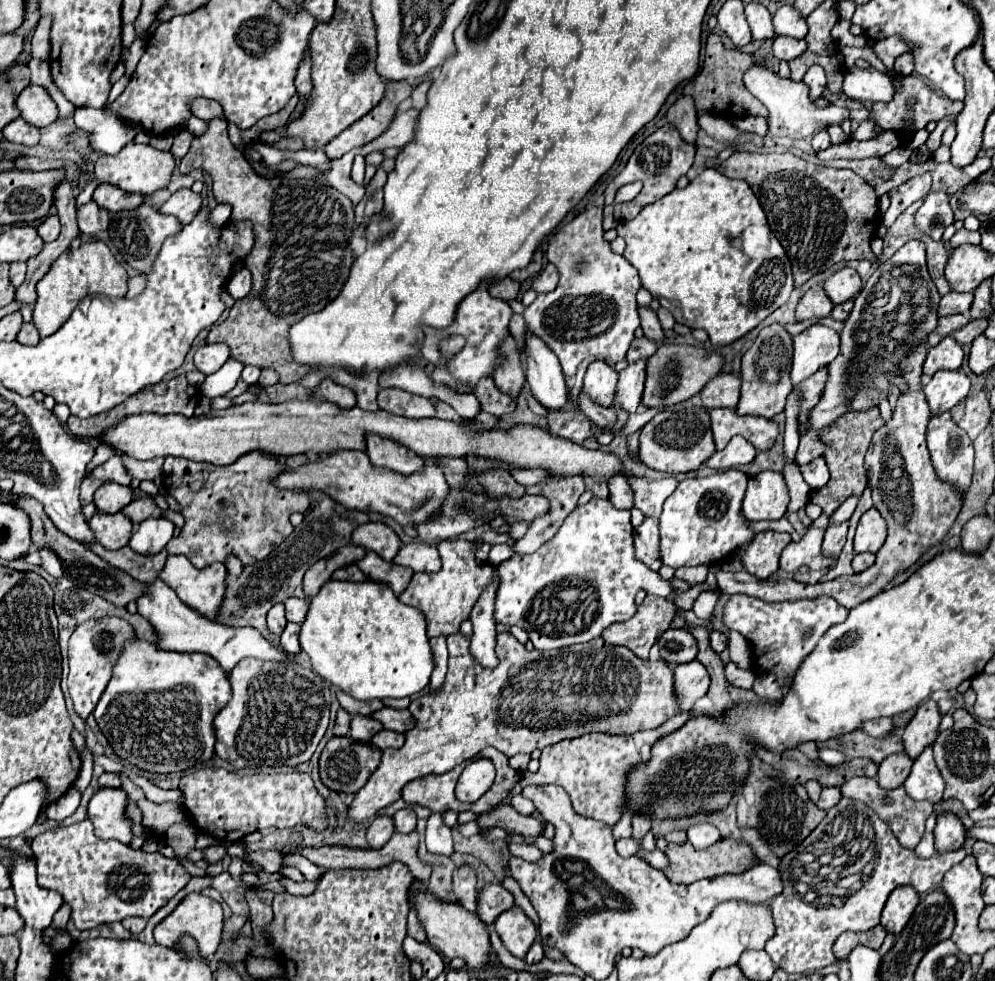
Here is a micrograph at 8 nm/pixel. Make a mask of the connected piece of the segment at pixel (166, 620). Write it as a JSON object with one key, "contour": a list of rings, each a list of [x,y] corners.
{"contour":[[[155,579],[153,583],[147,585],[145,593],[137,599],[137,611],[145,619],[149,619],[153,627],[157,627],[157,637],[159,637],[157,645],[161,649],[181,651],[181,653],[193,653],[193,651],[207,653],[213,659],[217,659],[225,671],[231,671],[245,657],[257,657],[257,659],[279,661],[279,663],[283,663],[287,659],[287,655],[283,651],[269,645],[269,641],[263,639],[261,633],[253,627],[235,629],[235,627],[225,627],[215,621],[209,623],[207,617],[201,617],[197,611],[191,611],[191,607],[181,603],[181,599],[175,595],[175,591],[169,585],[165,585],[161,579]]]}

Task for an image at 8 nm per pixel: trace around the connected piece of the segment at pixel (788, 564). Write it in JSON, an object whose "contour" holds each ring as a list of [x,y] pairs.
{"contour":[[[809,527],[809,531],[801,537],[797,543],[789,543],[783,553],[781,553],[781,569],[783,571],[797,571],[799,567],[809,567],[813,571],[827,571],[829,567],[835,565],[835,557],[825,555],[821,549],[825,529],[819,527]]]}

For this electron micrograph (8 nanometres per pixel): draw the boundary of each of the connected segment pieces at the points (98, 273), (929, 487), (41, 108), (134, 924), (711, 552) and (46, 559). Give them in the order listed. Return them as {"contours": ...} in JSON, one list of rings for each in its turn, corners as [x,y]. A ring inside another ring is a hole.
{"contours":[[[[87,241],[79,249],[63,251],[45,277],[37,283],[37,303],[33,307],[33,325],[37,327],[41,337],[53,335],[73,313],[77,303],[91,293],[107,295],[107,297],[125,297],[127,291],[127,273],[113,259],[109,247],[103,241]]],[[[919,343],[909,351],[905,359],[897,363],[909,391],[899,395],[891,421],[885,423],[881,429],[877,429],[877,433],[871,439],[869,451],[865,455],[865,469],[873,493],[873,505],[883,515],[889,527],[887,541],[879,549],[875,565],[869,567],[869,571],[855,573],[849,577],[837,577],[833,581],[815,583],[815,585],[805,585],[793,579],[779,579],[779,577],[769,577],[761,581],[749,575],[747,571],[727,573],[717,567],[715,569],[717,587],[725,595],[745,593],[749,597],[757,597],[763,601],[785,601],[785,599],[793,601],[793,599],[813,599],[819,595],[829,595],[843,607],[853,609],[855,605],[887,589],[889,581],[897,573],[903,573],[907,567],[911,567],[929,547],[941,543],[941,539],[949,533],[953,521],[957,519],[957,513],[963,505],[963,493],[955,485],[941,481],[931,465],[931,457],[925,441],[925,431],[931,419],[931,411],[929,405],[925,403],[925,395],[921,395],[921,387],[923,387],[921,367],[925,357],[927,357],[927,345]]],[[[31,85],[27,87],[19,99],[17,99],[17,107],[21,111],[21,117],[33,125],[33,127],[47,127],[53,121],[57,121],[59,111],[57,105],[53,103],[53,99],[49,97],[49,93],[39,87],[39,85]]],[[[127,917],[127,919],[123,919],[121,921],[123,923],[123,927],[125,929],[129,929],[133,935],[137,935],[137,933],[141,933],[143,929],[145,929],[145,919],[141,919],[141,917]]],[[[739,469],[719,471],[719,473],[715,473],[711,477],[703,477],[703,479],[697,477],[697,479],[681,481],[677,485],[677,489],[673,491],[673,495],[667,497],[667,501],[663,505],[663,513],[661,513],[661,525],[665,529],[681,531],[681,549],[661,549],[663,565],[667,565],[671,569],[679,569],[685,565],[687,567],[689,565],[713,565],[713,563],[719,563],[725,557],[733,555],[745,543],[749,543],[753,539],[753,531],[749,529],[749,523],[741,515],[741,501],[745,497],[745,487],[747,487],[747,475]]],[[[39,549],[39,553],[41,553],[41,559],[43,559],[43,569],[51,577],[61,577],[63,571],[61,571],[61,561],[57,559],[57,555],[53,551],[47,551],[47,549]]]]}

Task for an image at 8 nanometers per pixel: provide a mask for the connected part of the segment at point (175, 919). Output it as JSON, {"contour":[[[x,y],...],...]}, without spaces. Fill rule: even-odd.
{"contour":[[[189,893],[177,905],[177,909],[155,927],[155,941],[157,941],[157,945],[169,947],[169,949],[177,949],[179,947],[179,937],[189,935],[197,943],[197,953],[203,959],[211,959],[215,955],[215,951],[217,951],[219,941],[221,941],[221,929],[223,929],[223,911],[221,911],[221,905],[217,901],[201,895],[201,893]]]}

